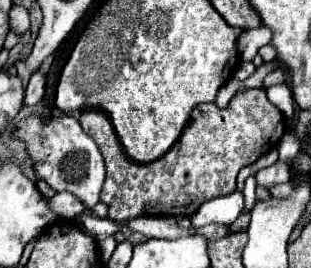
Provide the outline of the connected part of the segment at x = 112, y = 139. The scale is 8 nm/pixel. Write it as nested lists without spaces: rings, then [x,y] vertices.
[[[245,89],[239,91],[227,105],[227,109],[219,109],[215,103],[201,103],[191,111],[189,123],[183,129],[179,141],[163,155],[163,159],[157,159],[153,163],[133,163],[129,157],[125,157],[125,151],[121,143],[117,141],[117,133],[99,107],[93,107],[89,111],[79,113],[79,121],[85,129],[87,135],[95,139],[99,145],[103,157],[105,157],[105,167],[107,167],[107,177],[103,183],[101,191],[101,201],[109,207],[109,219],[113,221],[125,221],[131,217],[141,217],[141,215],[171,215],[171,217],[191,217],[197,213],[197,209],[215,197],[229,195],[235,191],[235,179],[237,173],[255,163],[263,153],[271,151],[281,135],[283,135],[283,113],[267,99],[265,89]]]

